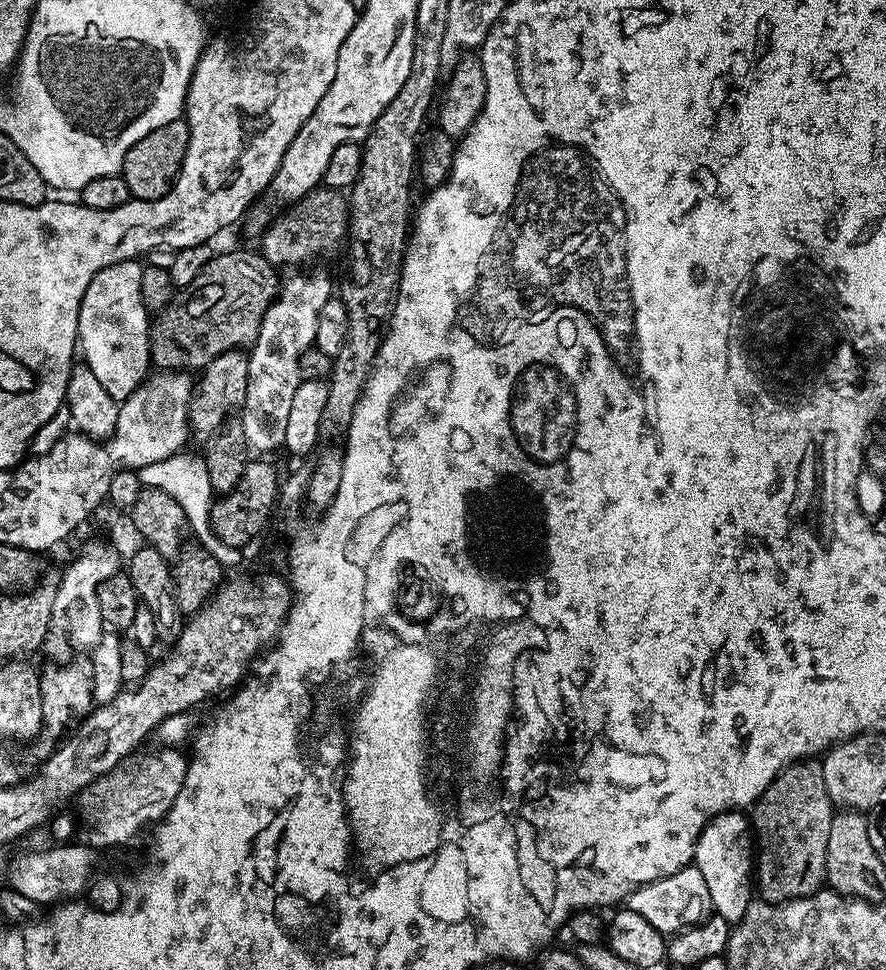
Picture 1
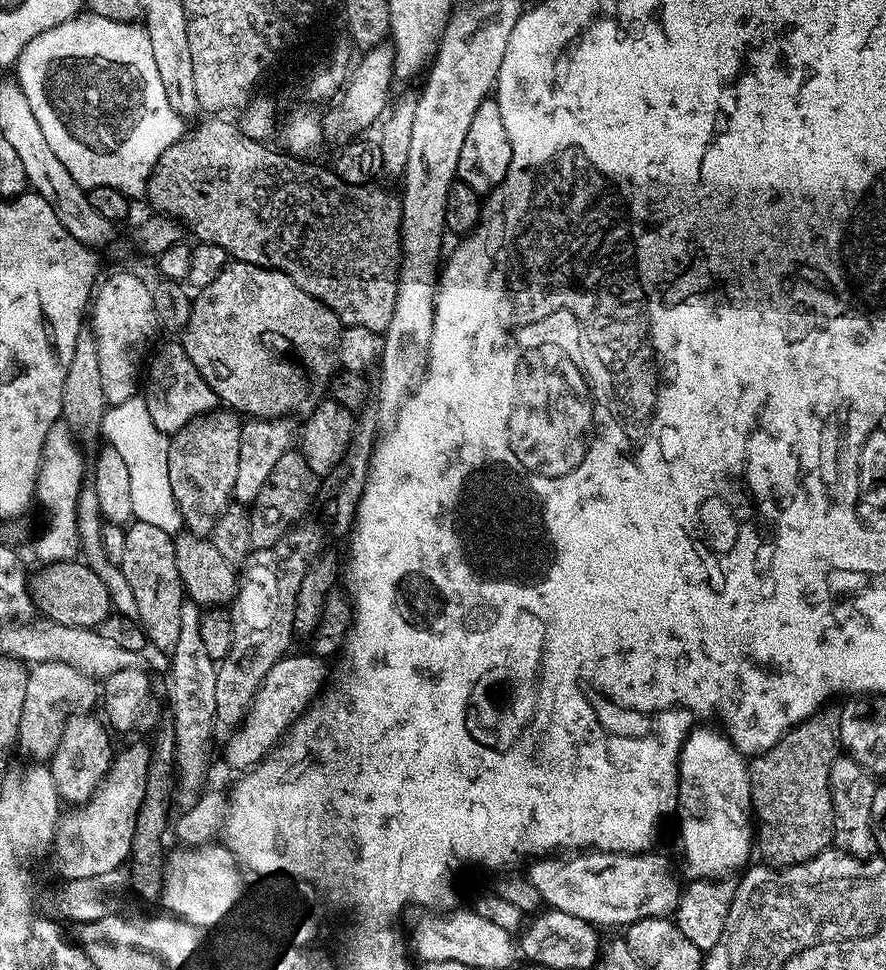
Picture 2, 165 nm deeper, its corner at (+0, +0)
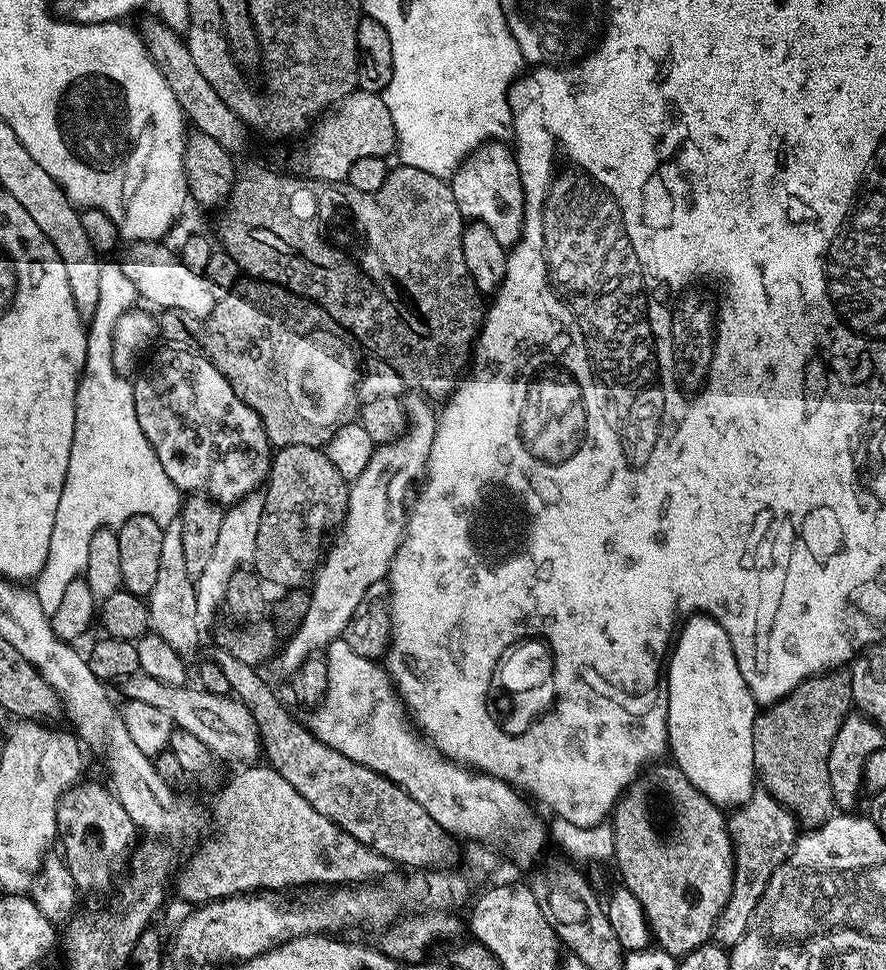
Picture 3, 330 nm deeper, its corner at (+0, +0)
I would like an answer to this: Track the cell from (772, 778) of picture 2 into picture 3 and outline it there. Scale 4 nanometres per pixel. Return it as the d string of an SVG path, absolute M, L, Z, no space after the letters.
M844 670L821 672L818 676L803 680L796 689L783 696L777 704L767 705L757 715L752 727L754 766L763 791L771 794L782 806L790 809L805 829L811 830L819 824L826 823L834 814L830 770L828 769L830 746L842 726L844 717L849 715L853 708L851 675Z

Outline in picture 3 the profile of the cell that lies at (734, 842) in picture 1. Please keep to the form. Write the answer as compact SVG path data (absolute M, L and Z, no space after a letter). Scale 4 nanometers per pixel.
M692 614L683 621L675 637L674 647L666 660L666 691L668 746L671 759L680 767L682 774L690 778L694 787L702 794L706 794L706 798L710 798L710 802L719 804L724 810L739 808L752 797L754 785L758 780L754 766L752 737L758 705L742 678L742 670L738 670L738 662L734 658L734 646L730 646L726 630L722 630L722 626L714 617Z

